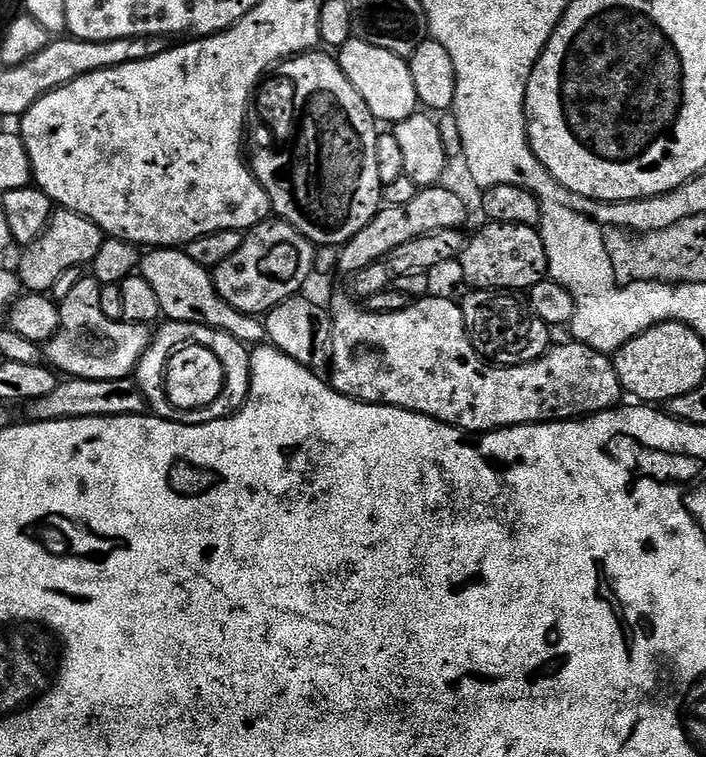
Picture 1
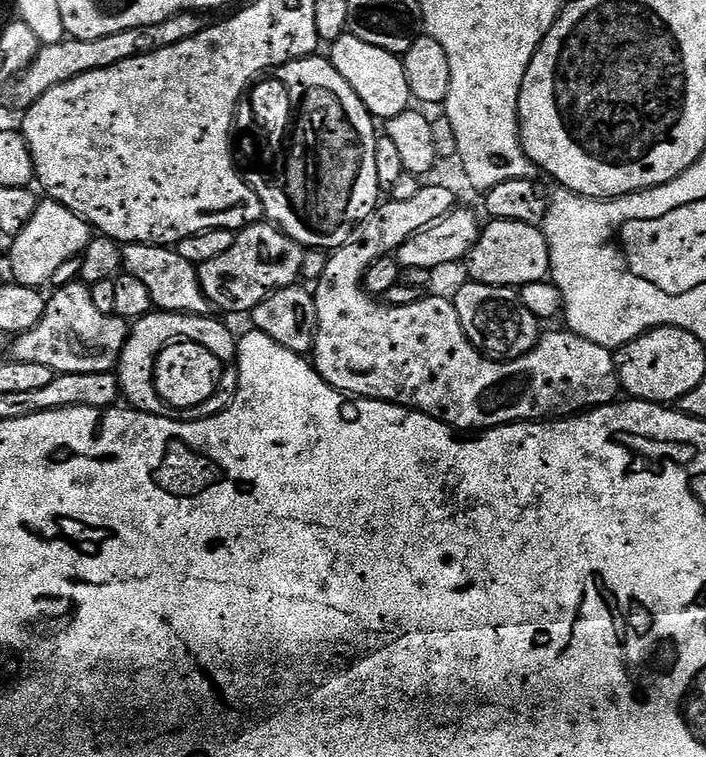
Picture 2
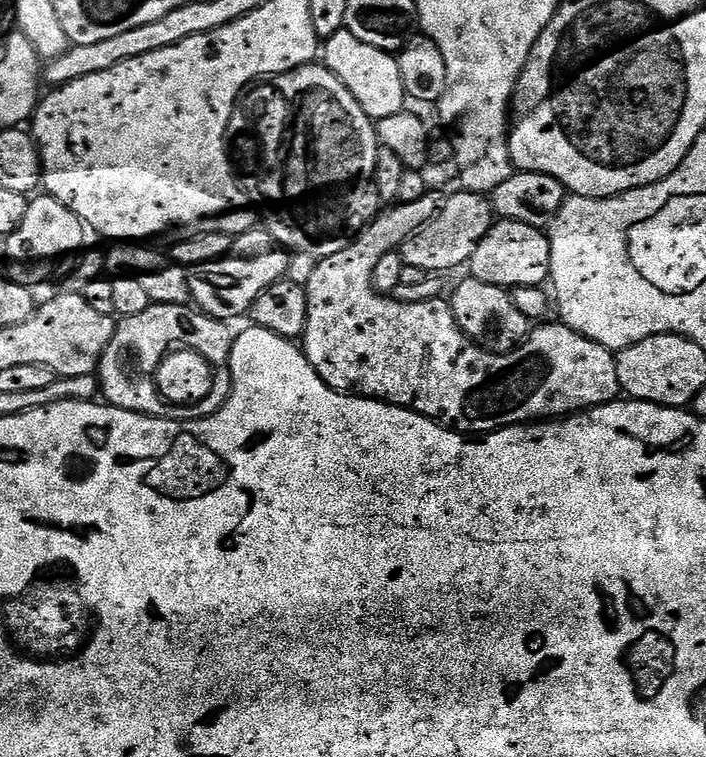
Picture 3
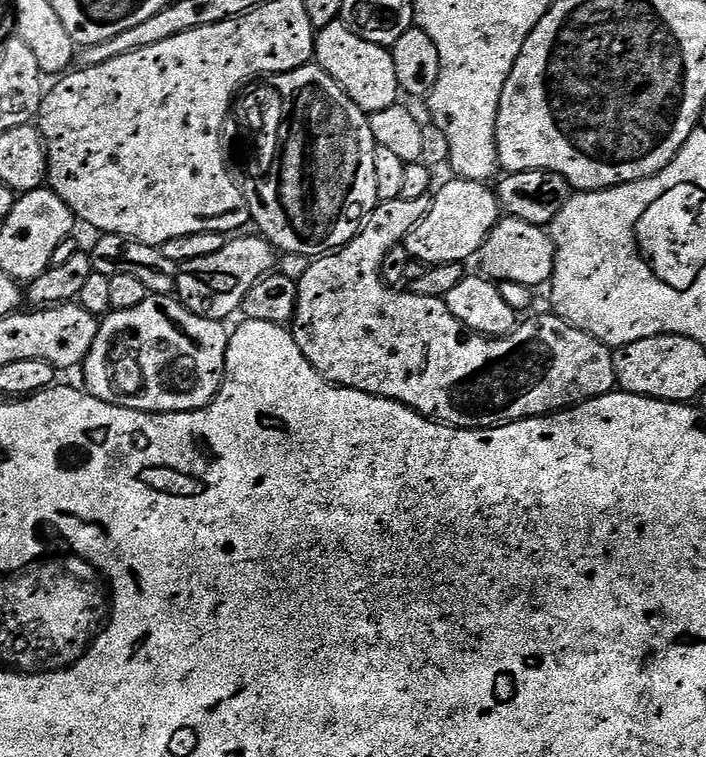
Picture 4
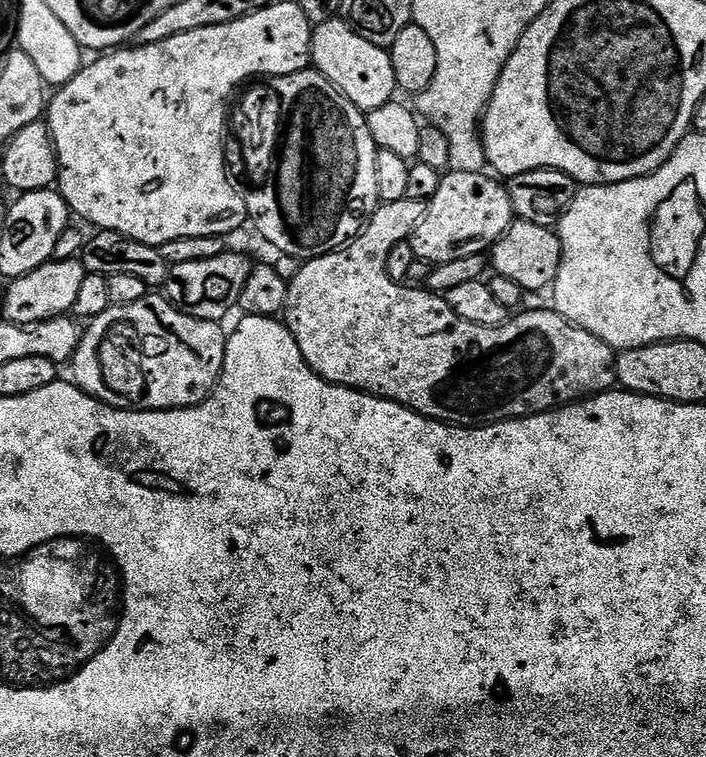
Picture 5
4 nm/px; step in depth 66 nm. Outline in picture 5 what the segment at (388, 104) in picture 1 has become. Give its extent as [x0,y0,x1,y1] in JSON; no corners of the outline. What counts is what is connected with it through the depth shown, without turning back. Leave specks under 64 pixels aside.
[311,18,397,113]

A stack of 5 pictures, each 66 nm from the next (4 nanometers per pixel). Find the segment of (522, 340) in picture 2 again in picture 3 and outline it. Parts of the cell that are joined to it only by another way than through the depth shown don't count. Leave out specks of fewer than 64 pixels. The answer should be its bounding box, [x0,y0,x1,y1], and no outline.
[450,278,530,352]

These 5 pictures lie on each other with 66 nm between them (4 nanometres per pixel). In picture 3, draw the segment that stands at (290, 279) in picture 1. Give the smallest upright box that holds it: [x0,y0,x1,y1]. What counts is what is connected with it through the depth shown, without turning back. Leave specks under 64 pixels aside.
[188,230,289,322]

